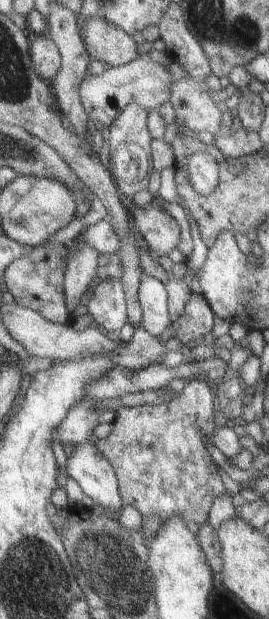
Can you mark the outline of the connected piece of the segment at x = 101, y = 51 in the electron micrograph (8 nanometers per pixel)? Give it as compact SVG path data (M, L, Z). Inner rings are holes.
M100 16L80 20L79 32L91 60L101 60L107 68L141 57L131 35Z

